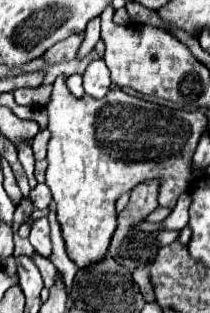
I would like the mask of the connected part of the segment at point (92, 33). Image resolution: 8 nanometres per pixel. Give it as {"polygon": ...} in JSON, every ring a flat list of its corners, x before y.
{"polygon":[[94,18,94,20,90,20,88,22,88,28,86,28,86,42,82,44,82,50,80,50,80,54,77,54,76,59,82,59,82,56,86,56,88,54,88,48,92,50,94,48,94,44,100,40,100,18]]}

